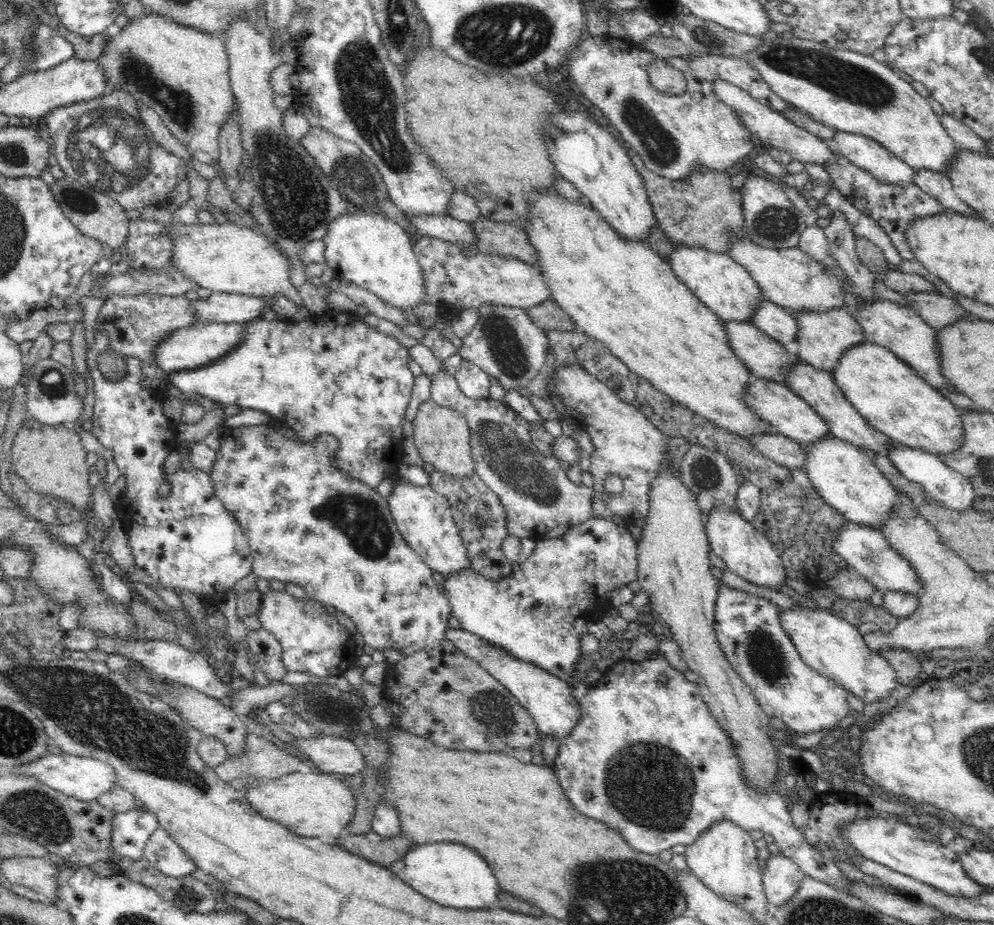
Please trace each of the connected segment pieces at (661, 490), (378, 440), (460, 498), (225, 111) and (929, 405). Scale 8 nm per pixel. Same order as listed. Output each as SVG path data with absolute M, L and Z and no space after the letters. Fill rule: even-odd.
M666 461L651 480L649 492L649 511L645 518L646 522L641 533L642 538L637 543L638 574L636 587L643 589L649 597L649 603L660 615L663 623L664 632L670 638L678 642L683 658L689 670L695 672L698 678L700 694L706 704L710 707L710 712L721 725L721 728L729 734L736 753L740 757L740 767L746 777L746 783L752 785L756 791L765 791L774 780L776 780L778 770L778 751L774 750L770 737L773 734L769 725L770 716L766 714L754 693L743 682L742 677L730 666L724 650L720 648L716 638L715 626L715 606L719 590L719 581L712 575L710 560L708 555L711 548L705 533L705 525L700 518L700 507L696 503L696 495L682 483L681 477L674 474L680 472L679 468Z
M334 309L326 311L322 315L311 314L307 319L300 322L291 320L271 321L258 316L245 323L247 333L243 339L229 353L221 356L210 364L203 364L198 368L186 369L167 373L167 379L172 386L175 386L182 393L188 396L200 395L204 398L219 402L219 404L237 404L240 409L261 410L269 414L273 421L281 428L290 428L297 432L302 442L314 442L320 434L331 434L338 439L338 450L333 454L333 466L343 472L352 480L361 480L372 488L376 488L383 478L390 478L393 482L398 481L400 476L397 466L401 462L402 424L404 424L404 413L411 401L411 395L415 386L414 374L408 367L409 352L394 336L388 336L376 330L370 324L363 321L352 311L336 312Z
M439 470L429 473L430 486L449 500L455 525L466 547L471 569L490 580L500 580L513 574L513 562L501 551L503 540L509 535L506 513L498 495L476 474L456 477Z
M146 8L146 13L129 20L115 36L109 36L107 31L101 33L101 36L105 38L105 47L97 61L103 68L110 90L125 90L137 100L137 104L146 104L156 111L188 153L204 164L211 164L220 175L220 130L232 113L239 112L231 89L229 60L222 37L178 24L150 8Z
M872 342L851 346L842 353L831 375L862 418L897 446L936 455L962 446L965 432L960 409L887 348Z

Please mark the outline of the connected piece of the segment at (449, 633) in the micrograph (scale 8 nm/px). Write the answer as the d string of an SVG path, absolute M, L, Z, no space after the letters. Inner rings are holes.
M449 627L445 632L445 638L506 687L532 715L539 732L544 733L547 737L558 737L560 740L574 730L581 714L579 701L574 699L573 687L570 683L526 660L511 656L504 649L466 630Z

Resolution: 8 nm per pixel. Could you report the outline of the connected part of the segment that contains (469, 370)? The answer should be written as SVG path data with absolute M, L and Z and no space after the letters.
M463 359L454 377L464 395L478 399L489 398L489 390L493 383L488 378L488 373L477 364Z

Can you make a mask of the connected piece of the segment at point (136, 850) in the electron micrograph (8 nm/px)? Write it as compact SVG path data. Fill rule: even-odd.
M139 806L118 813L111 827L111 852L122 858L140 860L143 858L146 841L159 827L159 822L153 812Z

